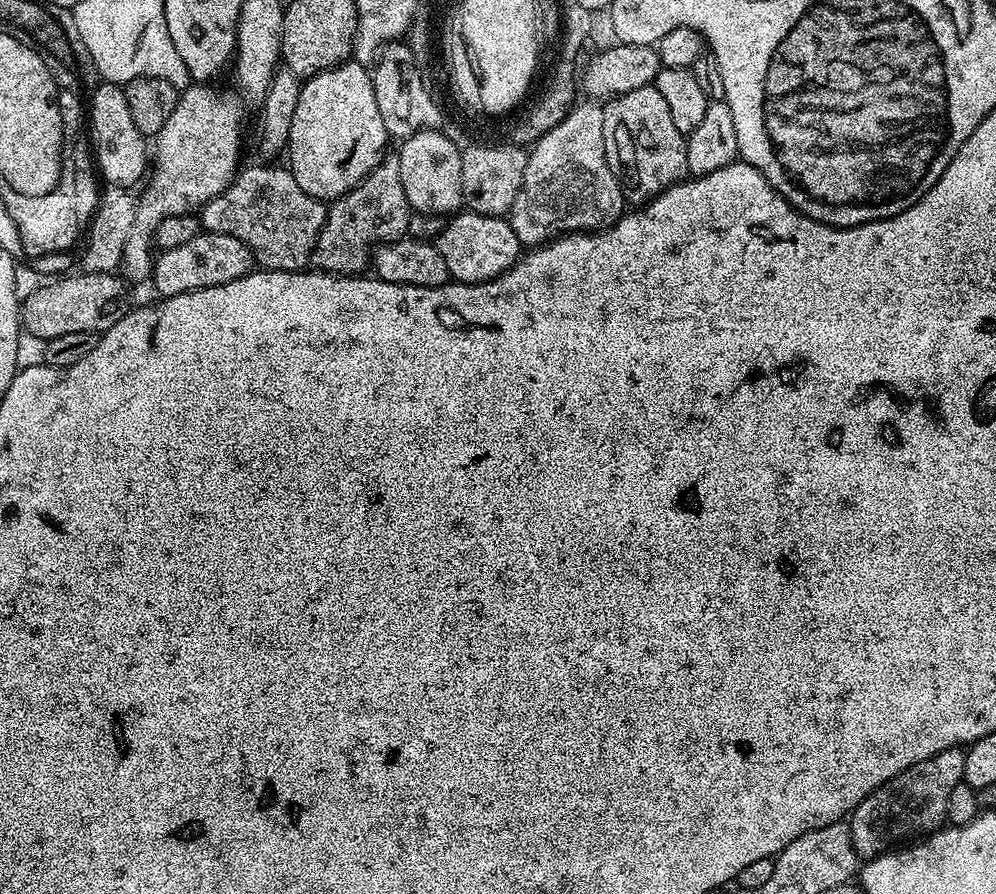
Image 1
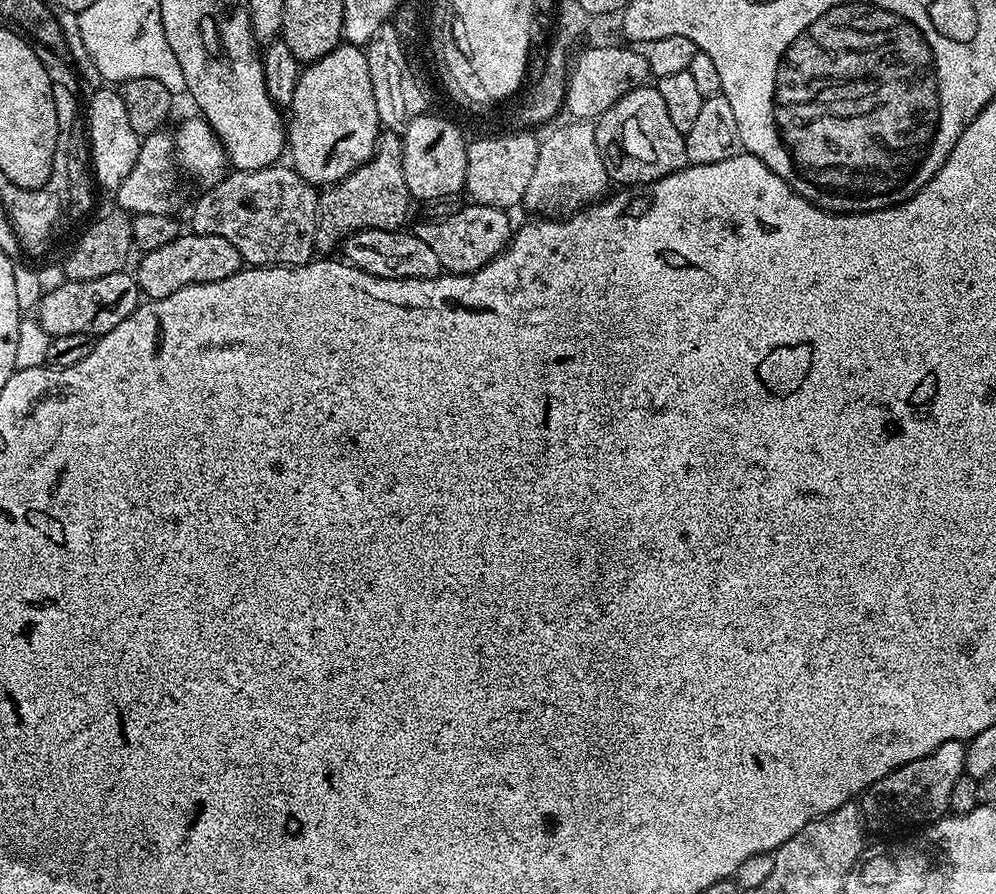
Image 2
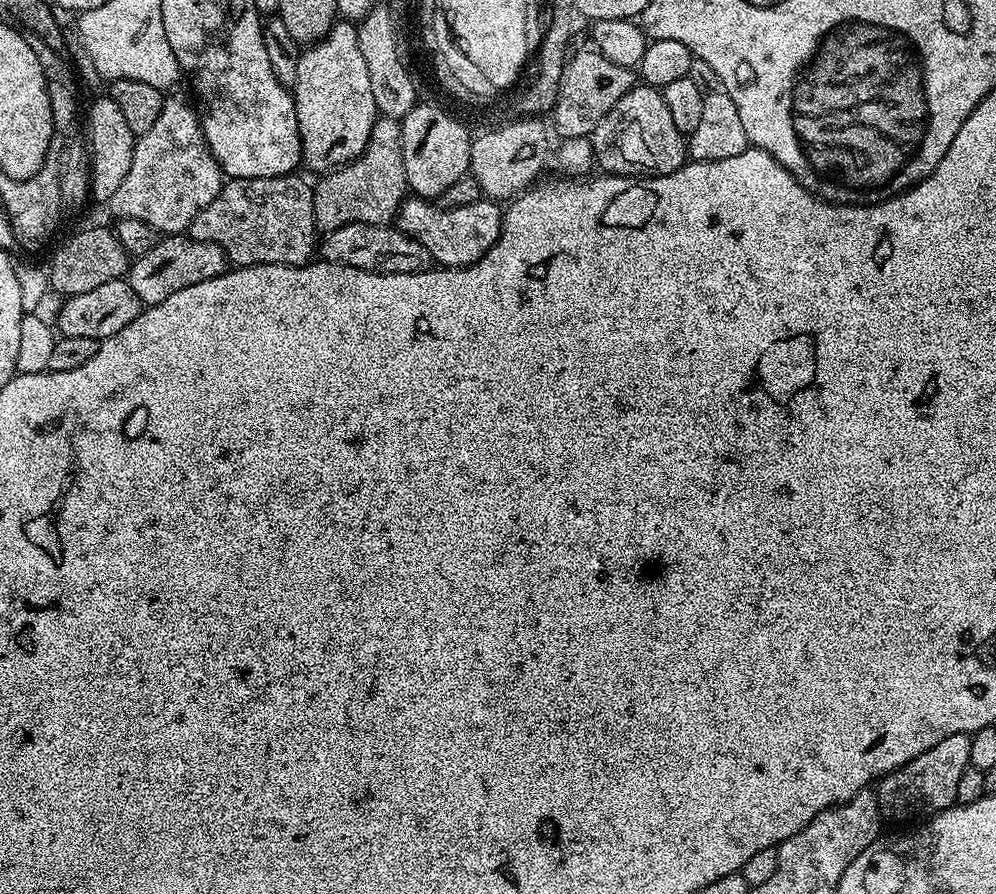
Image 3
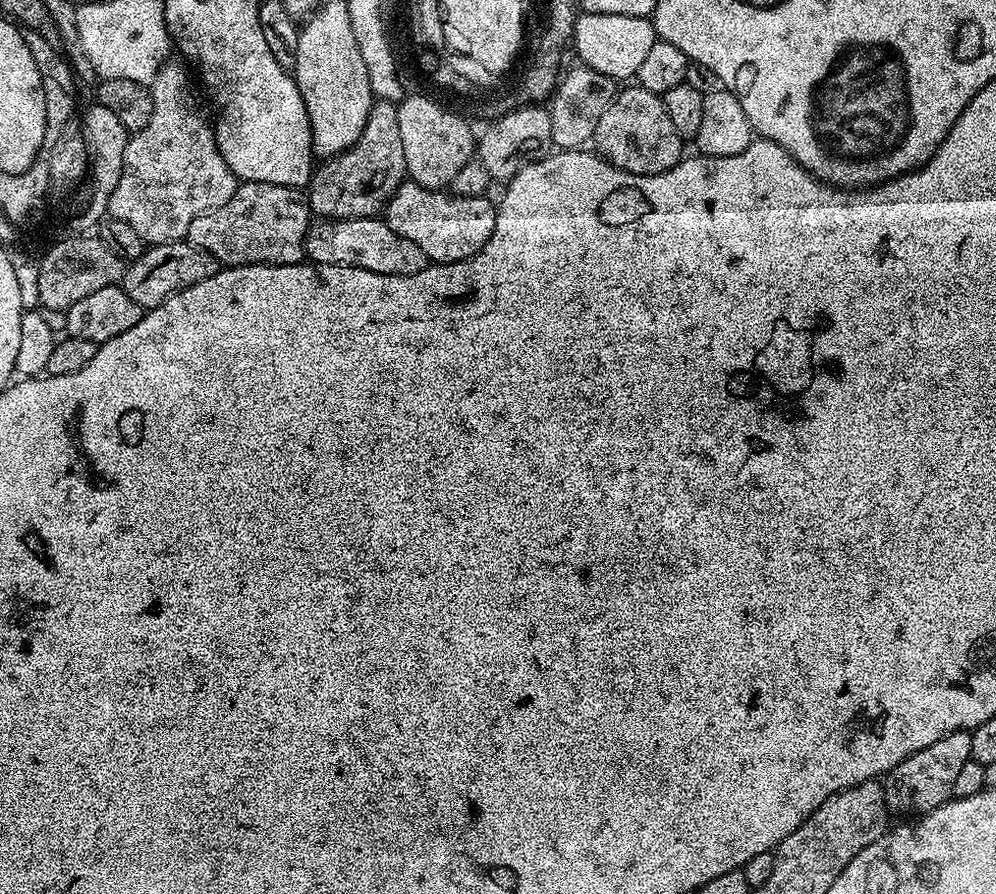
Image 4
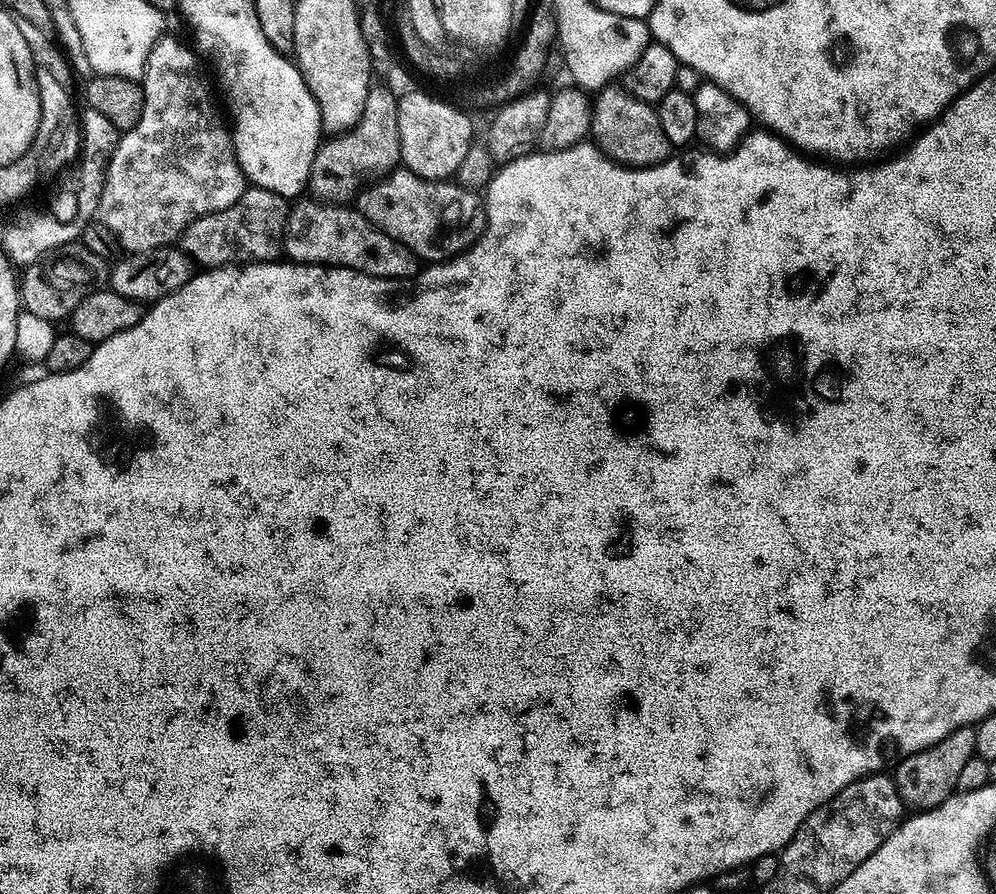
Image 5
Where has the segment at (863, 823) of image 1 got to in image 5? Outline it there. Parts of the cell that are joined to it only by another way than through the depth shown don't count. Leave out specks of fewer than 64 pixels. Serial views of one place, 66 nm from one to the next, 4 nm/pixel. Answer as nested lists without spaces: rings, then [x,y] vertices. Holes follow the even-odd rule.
[[[959,728],[954,730],[942,742],[930,746],[921,752],[915,752],[913,756],[903,757],[895,765],[894,779],[896,781],[896,793],[900,796],[901,805],[912,807],[912,810],[927,810],[937,808],[942,802],[946,802],[956,792],[958,778],[962,775],[962,769],[966,762],[973,756],[976,750],[976,729]]]

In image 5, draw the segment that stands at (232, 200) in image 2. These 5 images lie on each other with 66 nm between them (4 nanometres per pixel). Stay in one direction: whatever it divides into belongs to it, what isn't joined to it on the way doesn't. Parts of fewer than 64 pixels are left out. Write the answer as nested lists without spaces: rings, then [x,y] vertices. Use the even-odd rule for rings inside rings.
[[[248,186],[234,206],[226,206],[226,210],[218,210],[190,222],[180,236],[178,247],[200,266],[248,266],[253,262],[276,262],[282,256],[289,213],[290,204],[285,197]]]

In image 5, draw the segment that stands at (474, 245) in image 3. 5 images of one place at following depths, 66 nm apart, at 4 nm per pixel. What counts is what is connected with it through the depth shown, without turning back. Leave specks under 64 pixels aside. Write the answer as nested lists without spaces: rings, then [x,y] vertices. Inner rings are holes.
[[[401,166],[359,197],[358,210],[371,224],[416,253],[421,261],[439,262],[467,252],[483,234],[486,204],[478,197],[475,191],[457,182],[424,180]]]

